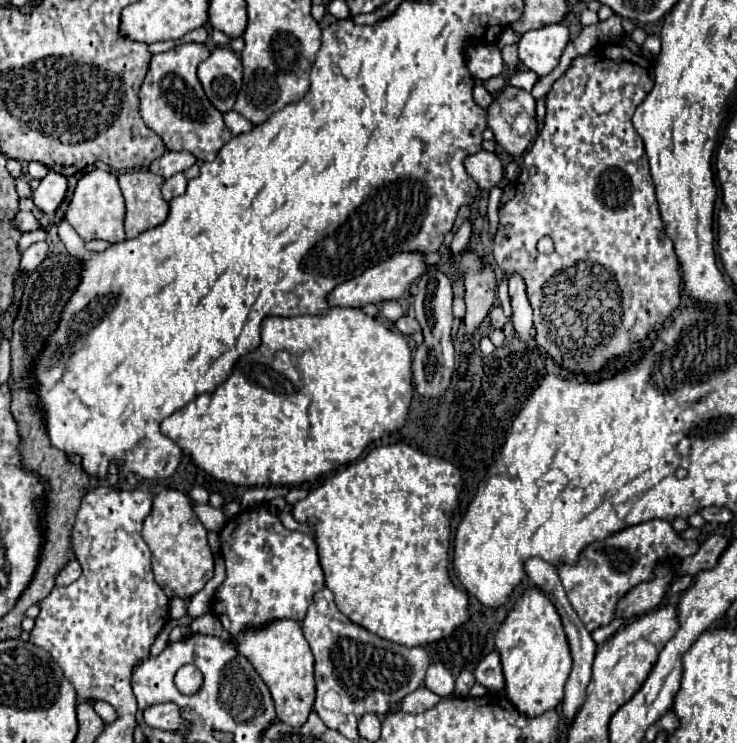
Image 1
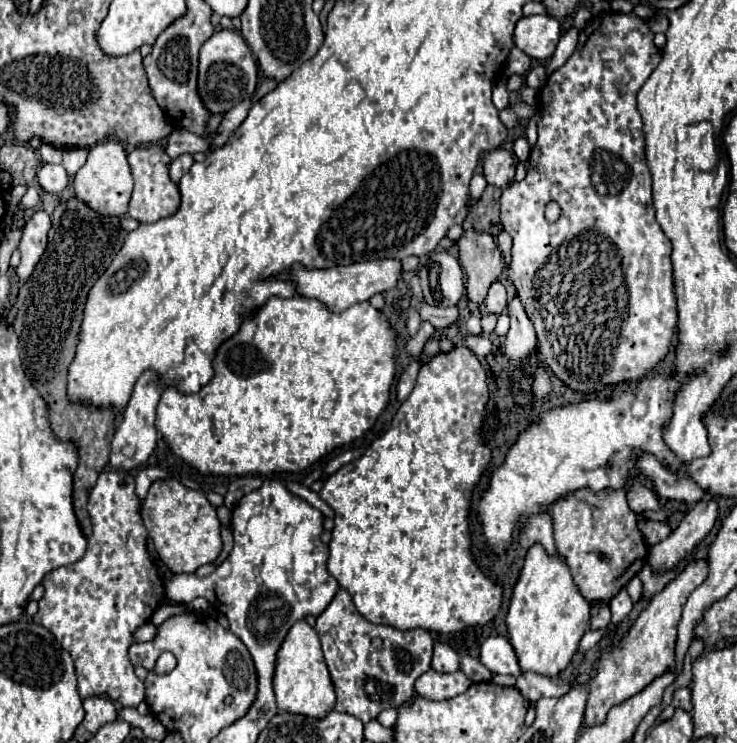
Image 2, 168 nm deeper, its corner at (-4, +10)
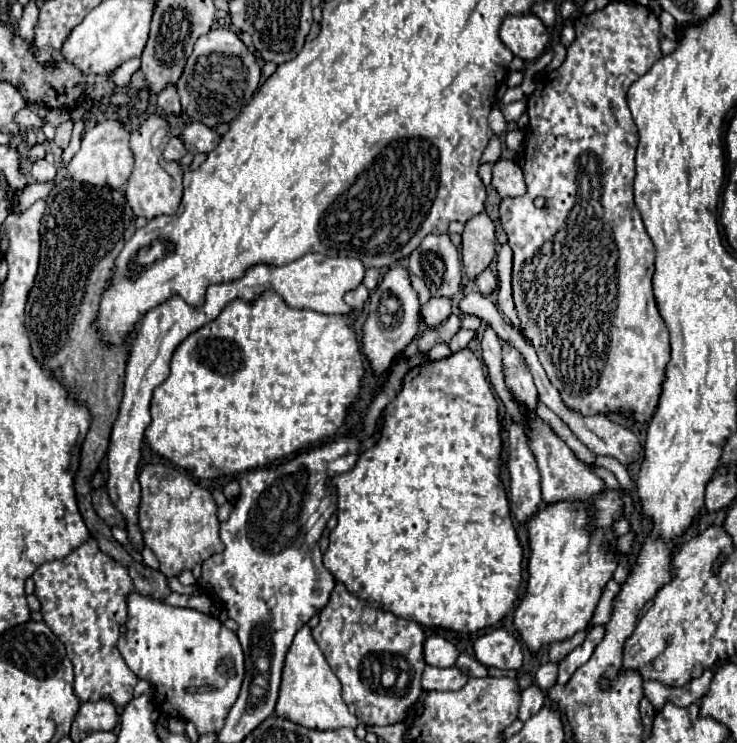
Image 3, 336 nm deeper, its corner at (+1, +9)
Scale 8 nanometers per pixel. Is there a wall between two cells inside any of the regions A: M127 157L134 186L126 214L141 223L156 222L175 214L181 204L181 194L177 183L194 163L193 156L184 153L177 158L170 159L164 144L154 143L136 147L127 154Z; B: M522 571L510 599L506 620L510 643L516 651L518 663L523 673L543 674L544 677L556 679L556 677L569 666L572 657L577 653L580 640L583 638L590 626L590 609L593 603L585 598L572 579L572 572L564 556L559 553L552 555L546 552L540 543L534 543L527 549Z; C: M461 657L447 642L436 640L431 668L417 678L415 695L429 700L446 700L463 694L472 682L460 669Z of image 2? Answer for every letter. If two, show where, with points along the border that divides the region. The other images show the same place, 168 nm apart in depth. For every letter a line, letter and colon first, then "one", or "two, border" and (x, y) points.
A: two, border (171, 159), (168, 164), (168, 174), (176, 183)
B: one
C: two, border (431, 668), (440, 672), (459, 669)

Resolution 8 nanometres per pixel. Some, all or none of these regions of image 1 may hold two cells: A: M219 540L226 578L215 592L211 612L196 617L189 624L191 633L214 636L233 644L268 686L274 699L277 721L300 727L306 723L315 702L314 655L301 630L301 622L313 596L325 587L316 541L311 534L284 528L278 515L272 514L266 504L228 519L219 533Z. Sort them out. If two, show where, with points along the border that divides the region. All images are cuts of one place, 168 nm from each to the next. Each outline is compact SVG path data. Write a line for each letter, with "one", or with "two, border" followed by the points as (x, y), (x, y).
A: two, border (210, 612), (233, 635), (246, 625), (259, 626), (277, 618), (290, 617), (300, 623)

